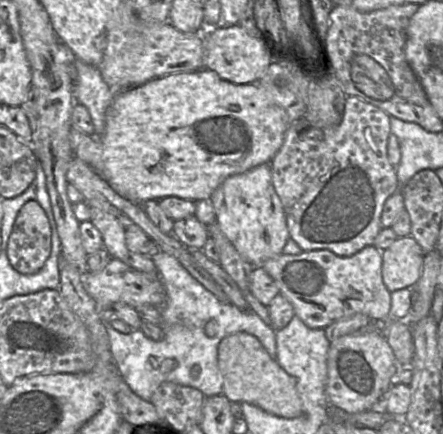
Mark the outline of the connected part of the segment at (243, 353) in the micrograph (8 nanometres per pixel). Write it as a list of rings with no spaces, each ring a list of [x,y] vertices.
[[[246,332],[223,338],[218,346],[218,367],[223,379],[223,393],[230,402],[247,402],[275,416],[297,418],[303,404],[296,390],[296,380],[273,359],[261,342]]]

